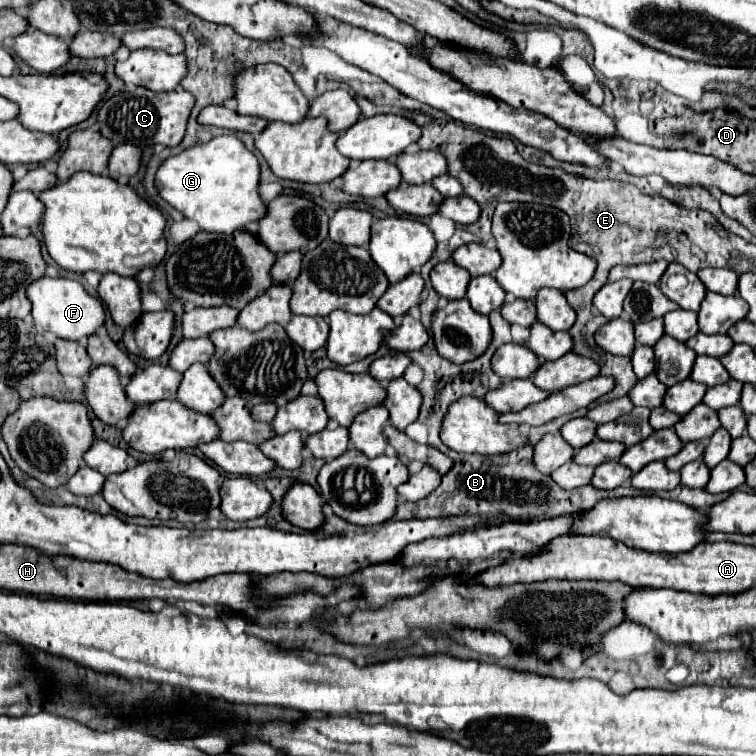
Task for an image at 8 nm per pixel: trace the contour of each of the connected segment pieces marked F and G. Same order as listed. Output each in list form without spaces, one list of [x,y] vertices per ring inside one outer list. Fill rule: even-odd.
[[[41,276],[29,284],[27,298],[31,302],[31,316],[35,326],[65,340],[83,340],[91,336],[95,328],[105,322],[105,312],[101,302],[89,296],[77,280]]]
[[[223,134],[215,136],[213,140],[205,144],[195,144],[181,154],[169,156],[167,160],[161,162],[155,174],[155,186],[159,196],[169,202],[175,210],[179,210],[185,218],[193,220],[199,224],[201,230],[205,232],[233,232],[237,228],[245,228],[249,222],[255,222],[263,218],[265,214],[265,204],[261,202],[257,194],[257,184],[259,184],[259,162],[257,158],[243,146],[241,140],[237,140],[233,134]]]

